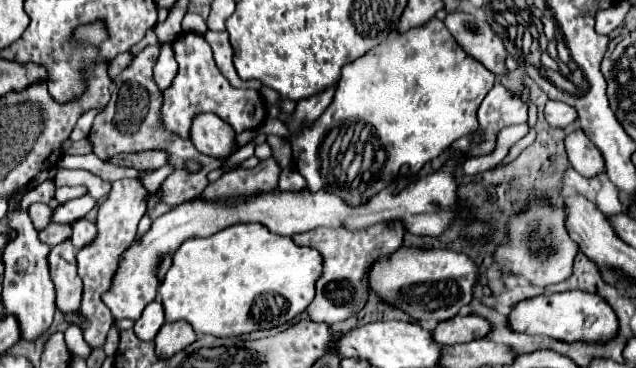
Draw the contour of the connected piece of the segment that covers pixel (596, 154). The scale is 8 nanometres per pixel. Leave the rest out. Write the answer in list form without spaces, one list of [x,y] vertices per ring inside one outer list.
[[[581,130],[567,134],[565,146],[567,146],[571,166],[581,176],[595,178],[595,176],[599,176],[603,172],[605,162],[603,162],[603,156],[601,156],[599,148]]]

